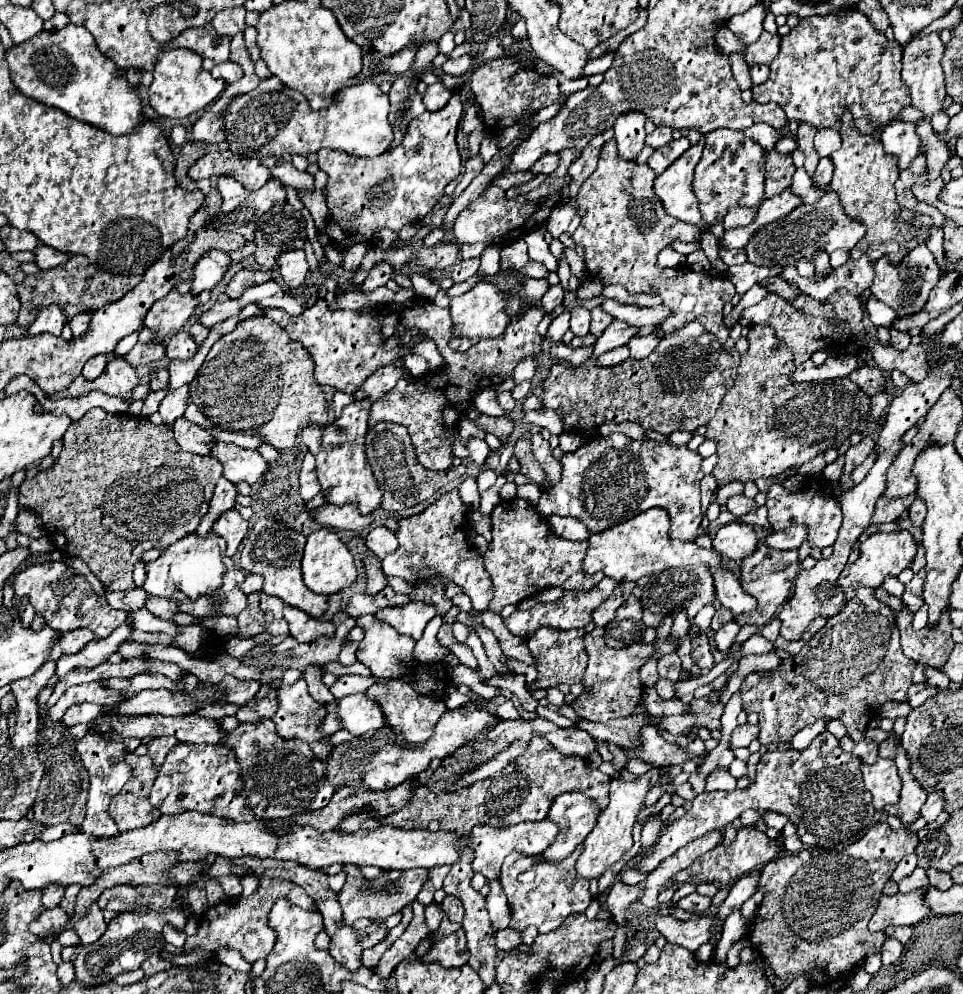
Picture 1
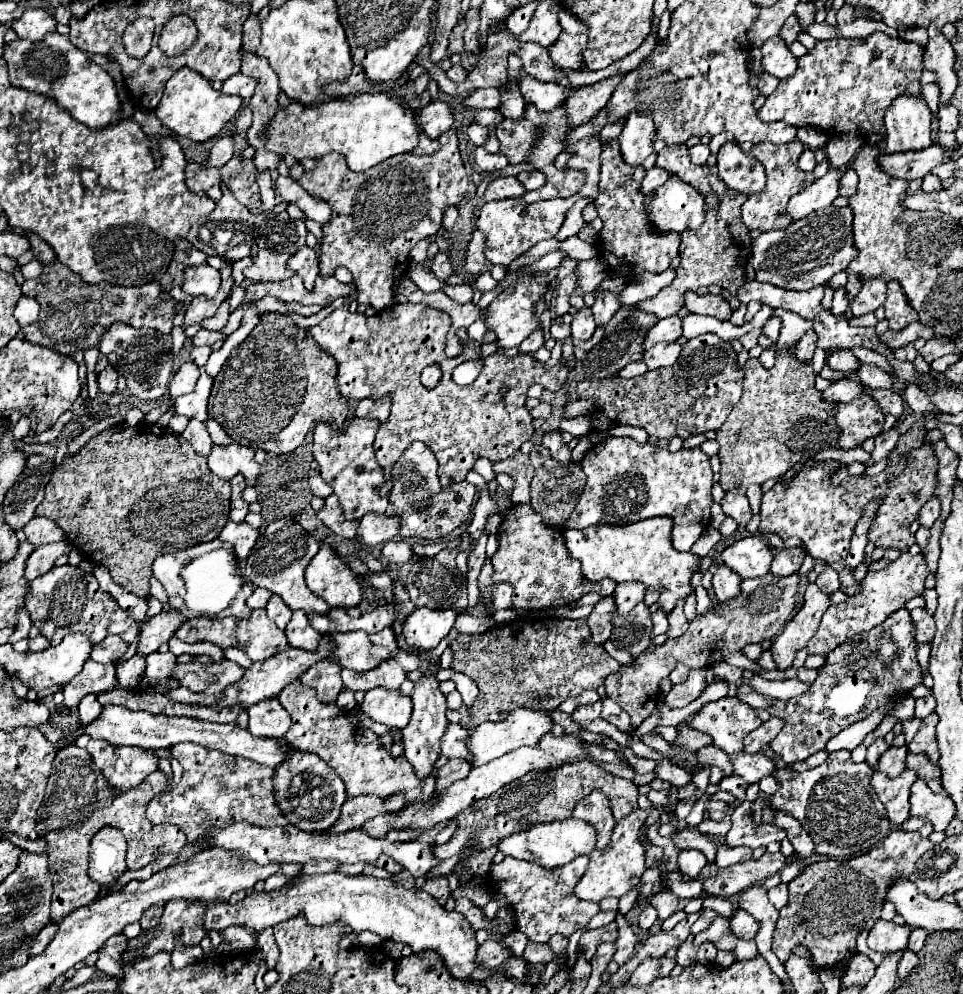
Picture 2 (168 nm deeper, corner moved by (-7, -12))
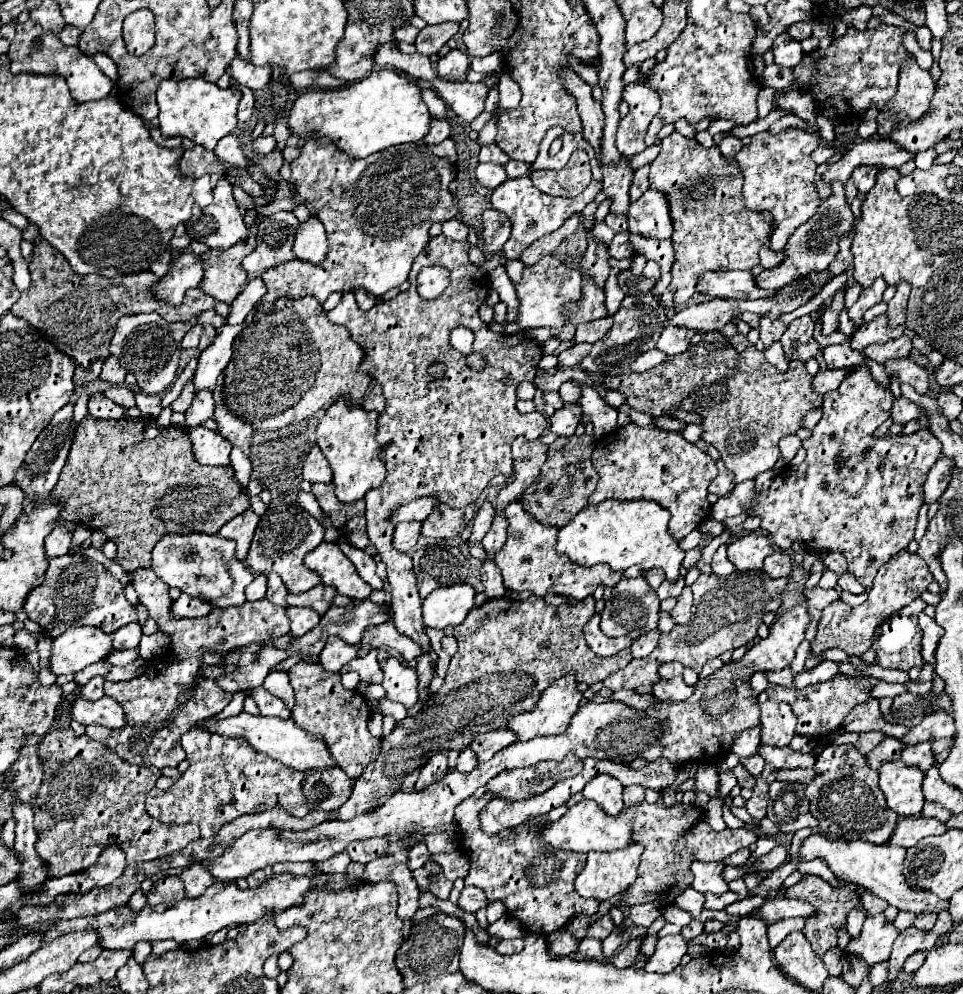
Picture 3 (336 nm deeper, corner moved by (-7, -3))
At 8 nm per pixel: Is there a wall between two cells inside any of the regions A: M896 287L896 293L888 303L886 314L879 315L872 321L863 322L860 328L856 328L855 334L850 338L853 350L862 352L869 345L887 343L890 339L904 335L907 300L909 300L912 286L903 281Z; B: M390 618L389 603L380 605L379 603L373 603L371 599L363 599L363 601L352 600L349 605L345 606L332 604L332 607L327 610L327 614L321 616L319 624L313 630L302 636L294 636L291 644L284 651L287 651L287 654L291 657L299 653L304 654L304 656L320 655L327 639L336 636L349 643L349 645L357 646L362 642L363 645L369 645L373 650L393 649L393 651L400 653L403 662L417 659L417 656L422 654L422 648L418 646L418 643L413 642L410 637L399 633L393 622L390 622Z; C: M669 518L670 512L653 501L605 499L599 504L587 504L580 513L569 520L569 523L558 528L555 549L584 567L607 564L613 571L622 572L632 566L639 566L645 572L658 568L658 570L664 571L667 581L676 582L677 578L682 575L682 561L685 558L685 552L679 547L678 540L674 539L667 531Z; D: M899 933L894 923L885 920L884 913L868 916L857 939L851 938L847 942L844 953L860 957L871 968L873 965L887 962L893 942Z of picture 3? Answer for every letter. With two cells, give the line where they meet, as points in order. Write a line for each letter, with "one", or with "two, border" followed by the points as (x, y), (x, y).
A: two, border (886, 314), (887, 323), (890, 327), (904, 324)
B: two, border (389, 622), (385, 621), (369, 626), (361, 635), (362, 641)
C: one
D: one

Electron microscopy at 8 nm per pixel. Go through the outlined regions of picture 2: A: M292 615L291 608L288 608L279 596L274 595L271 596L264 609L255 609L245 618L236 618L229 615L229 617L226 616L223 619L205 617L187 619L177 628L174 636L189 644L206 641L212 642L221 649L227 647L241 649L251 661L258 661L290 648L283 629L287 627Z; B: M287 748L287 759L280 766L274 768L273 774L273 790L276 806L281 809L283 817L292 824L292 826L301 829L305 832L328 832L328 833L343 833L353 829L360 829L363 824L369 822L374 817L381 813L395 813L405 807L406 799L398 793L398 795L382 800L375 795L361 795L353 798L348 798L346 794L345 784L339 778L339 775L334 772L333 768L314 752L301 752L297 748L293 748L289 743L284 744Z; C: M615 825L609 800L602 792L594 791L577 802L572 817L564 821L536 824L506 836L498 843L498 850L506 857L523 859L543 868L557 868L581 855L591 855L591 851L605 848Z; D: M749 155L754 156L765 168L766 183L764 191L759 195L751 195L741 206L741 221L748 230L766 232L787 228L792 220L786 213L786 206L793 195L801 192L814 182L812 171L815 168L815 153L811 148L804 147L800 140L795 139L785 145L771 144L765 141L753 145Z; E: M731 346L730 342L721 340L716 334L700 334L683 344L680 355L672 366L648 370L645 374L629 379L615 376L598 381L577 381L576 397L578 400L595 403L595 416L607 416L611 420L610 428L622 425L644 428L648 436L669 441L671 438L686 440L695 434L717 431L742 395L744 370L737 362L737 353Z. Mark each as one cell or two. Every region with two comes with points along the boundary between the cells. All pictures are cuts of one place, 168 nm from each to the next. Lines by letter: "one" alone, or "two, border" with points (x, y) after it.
A: two, border (264, 609), (266, 615), (282, 630)
B: two, border (348, 798), (340, 807), (339, 817), (325, 830)
C: two, border (572, 817), (586, 821), (593, 828), (595, 832), (594, 849)
D: two, border (804, 147), (798, 155), (797, 165), (802, 170), (811, 173)
E: one

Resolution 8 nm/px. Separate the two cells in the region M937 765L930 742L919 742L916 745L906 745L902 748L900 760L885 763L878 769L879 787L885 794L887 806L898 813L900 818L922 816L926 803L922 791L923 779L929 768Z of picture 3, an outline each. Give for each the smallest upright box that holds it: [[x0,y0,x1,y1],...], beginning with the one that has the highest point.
[[900,742,937,773],[878,761,926,818]]

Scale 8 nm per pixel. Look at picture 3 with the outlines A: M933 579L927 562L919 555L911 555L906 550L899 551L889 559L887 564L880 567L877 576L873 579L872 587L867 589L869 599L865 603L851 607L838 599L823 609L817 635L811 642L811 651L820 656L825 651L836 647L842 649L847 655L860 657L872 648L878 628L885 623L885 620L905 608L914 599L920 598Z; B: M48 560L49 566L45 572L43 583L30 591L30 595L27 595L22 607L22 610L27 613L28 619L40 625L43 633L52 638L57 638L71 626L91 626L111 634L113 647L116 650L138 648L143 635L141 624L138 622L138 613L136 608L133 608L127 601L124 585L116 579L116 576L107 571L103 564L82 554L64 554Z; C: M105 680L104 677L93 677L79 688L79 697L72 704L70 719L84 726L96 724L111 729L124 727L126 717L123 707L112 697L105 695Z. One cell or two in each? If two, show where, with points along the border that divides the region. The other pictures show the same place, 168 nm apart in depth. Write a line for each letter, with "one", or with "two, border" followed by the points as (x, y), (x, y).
A: one
B: two, border (137, 622), (124, 624), (110, 633)
C: two, border (79, 695), (89, 700), (95, 700), (105, 695)

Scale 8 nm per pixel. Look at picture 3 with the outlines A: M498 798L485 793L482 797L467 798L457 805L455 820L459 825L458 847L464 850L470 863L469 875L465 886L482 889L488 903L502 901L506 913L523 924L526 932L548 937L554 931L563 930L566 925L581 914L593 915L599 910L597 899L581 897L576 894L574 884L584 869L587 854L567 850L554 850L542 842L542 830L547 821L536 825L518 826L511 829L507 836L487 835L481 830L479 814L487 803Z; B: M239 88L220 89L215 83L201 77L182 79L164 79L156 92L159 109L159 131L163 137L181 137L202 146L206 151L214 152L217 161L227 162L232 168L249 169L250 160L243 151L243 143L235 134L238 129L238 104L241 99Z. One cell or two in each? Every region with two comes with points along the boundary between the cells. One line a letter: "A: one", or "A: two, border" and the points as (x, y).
A: one
B: two, border (234, 132), (223, 137), (216, 144), (214, 151)

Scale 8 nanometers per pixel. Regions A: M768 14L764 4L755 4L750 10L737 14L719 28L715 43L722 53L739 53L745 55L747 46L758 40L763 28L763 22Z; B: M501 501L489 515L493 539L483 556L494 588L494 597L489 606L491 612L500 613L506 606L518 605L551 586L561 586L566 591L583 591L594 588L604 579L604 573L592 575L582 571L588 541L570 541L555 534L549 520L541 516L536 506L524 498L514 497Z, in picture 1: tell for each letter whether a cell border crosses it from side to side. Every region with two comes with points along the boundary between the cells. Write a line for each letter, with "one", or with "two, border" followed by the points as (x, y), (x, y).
A: two, border (725, 25), (736, 35), (746, 46)
B: one

